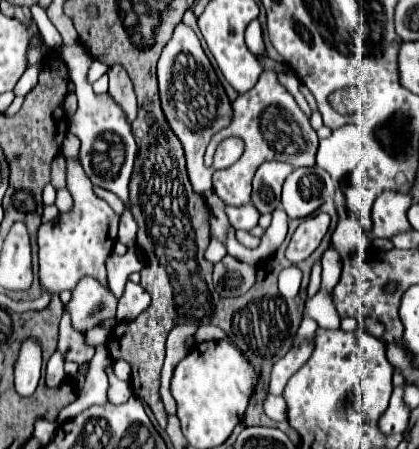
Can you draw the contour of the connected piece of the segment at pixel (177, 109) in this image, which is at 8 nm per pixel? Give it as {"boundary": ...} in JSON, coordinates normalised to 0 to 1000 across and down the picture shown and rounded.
{"boundary":[[[430,49],[415,62],[415,80],[387,111],[387,125],[377,134],[377,183],[382,183],[382,223],[387,223],[391,258],[444,334],[453,405],[463,423],[482,432],[501,423],[501,374],[487,370],[492,325],[520,290],[549,276],[554,236],[530,187],[516,174],[506,143],[496,138],[477,102],[473,80],[439,49]]]}

